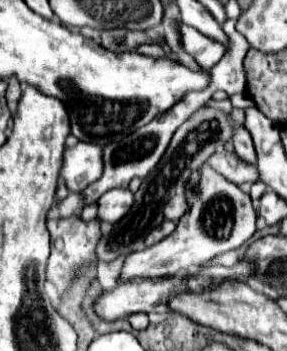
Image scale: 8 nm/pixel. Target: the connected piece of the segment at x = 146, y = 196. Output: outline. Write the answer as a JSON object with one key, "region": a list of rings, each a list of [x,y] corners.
{"region":[[[203,106],[201,110],[197,110],[197,114],[193,114],[187,122],[183,122],[177,132],[171,138],[171,144],[167,148],[167,152],[163,154],[163,158],[159,160],[157,168],[143,180],[141,188],[135,192],[135,202],[129,210],[127,216],[123,216],[123,220],[119,220],[117,224],[113,224],[111,232],[101,236],[97,248],[95,248],[95,256],[101,262],[111,262],[117,256],[121,256],[123,252],[129,256],[131,252],[143,250],[143,240],[149,234],[149,230],[153,230],[155,226],[159,226],[163,222],[163,208],[165,202],[169,202],[171,194],[177,190],[177,186],[181,186],[181,182],[185,184],[189,172],[193,168],[199,168],[203,160],[207,160],[213,150],[215,150],[215,142],[217,142],[217,134],[219,134],[219,122],[227,122],[225,114],[221,110]]]}

